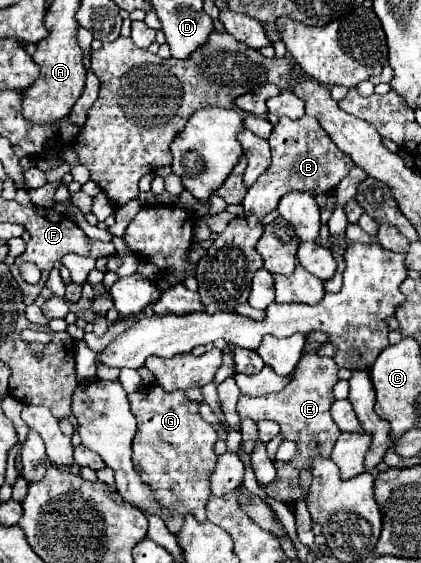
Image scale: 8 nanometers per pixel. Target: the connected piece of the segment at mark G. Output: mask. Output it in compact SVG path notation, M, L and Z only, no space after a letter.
M146 385L142 391L128 395L128 401L130 401L132 415L138 419L138 431L136 431L134 443L132 443L132 451L134 451L132 463L134 463L134 469L138 471L138 475L144 479L144 483L150 487L152 497L168 511L168 515L164 517L168 531L176 535L182 529L182 521L188 513L194 515L198 521L206 521L206 503L210 497L208 479L216 465L214 443L216 443L218 435L216 435L214 427L200 417L198 403L190 401L186 397L186 393L182 393L182 391L166 393L164 389L160 389L160 385Z

